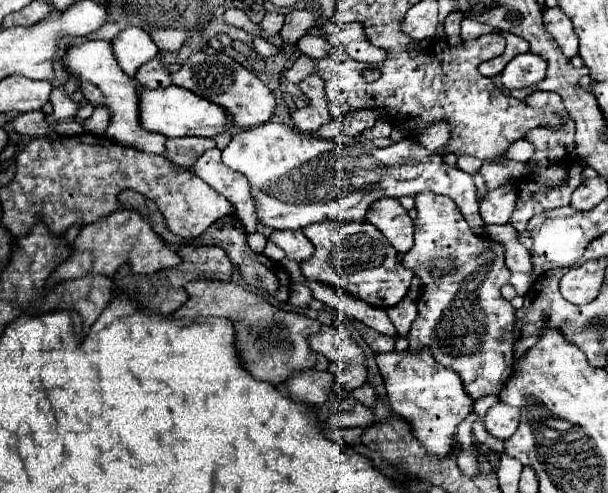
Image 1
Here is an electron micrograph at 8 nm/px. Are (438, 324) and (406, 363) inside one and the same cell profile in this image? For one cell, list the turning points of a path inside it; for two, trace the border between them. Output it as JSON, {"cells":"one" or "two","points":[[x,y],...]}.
{"cells":"two","points":[[408,350],[412,354],[419,354],[423,349],[427,349],[441,367],[454,370],[462,379],[462,382]]}

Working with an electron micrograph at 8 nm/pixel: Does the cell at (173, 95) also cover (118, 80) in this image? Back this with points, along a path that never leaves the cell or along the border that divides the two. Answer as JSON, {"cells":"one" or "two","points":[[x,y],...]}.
{"cells":"two","points":[[145,87],[140,94],[140,120],[142,126],[146,130],[162,133],[167,138]]}

